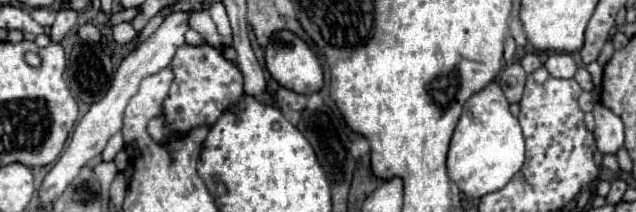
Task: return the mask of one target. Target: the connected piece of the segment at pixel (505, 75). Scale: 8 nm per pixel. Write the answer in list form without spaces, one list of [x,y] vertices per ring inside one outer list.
[[[519,63],[507,65],[501,71],[497,83],[501,85],[501,89],[503,89],[503,93],[505,93],[505,97],[507,97],[509,103],[519,103],[521,101],[525,79],[527,79],[527,73],[525,73],[525,69]]]

